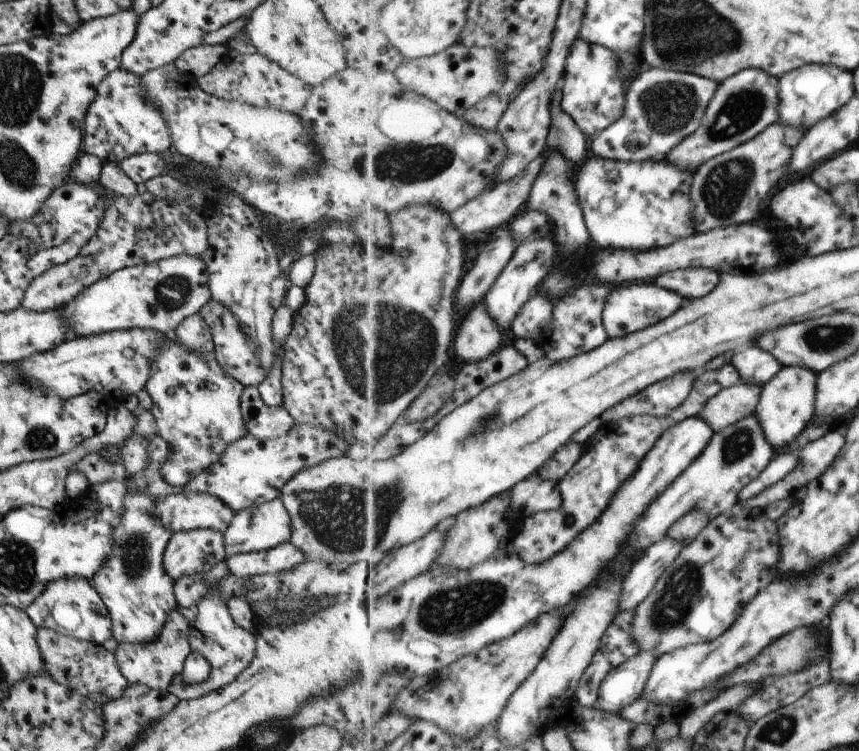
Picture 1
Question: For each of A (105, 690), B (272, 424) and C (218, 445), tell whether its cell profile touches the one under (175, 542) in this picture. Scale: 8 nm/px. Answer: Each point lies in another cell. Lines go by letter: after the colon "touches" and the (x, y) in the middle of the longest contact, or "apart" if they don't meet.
A: apart
B: apart
C: apart

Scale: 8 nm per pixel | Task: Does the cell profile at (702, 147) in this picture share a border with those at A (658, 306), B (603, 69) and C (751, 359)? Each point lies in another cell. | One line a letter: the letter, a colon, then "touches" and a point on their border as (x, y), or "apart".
A: apart
B: apart
C: apart

